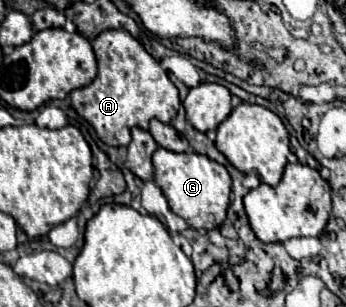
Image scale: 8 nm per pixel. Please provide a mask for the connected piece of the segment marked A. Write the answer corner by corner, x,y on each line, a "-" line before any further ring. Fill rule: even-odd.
105,30
91,42
99,72
97,78
83,88
71,92
73,108
81,114
97,132
97,136
109,146
121,146
131,142
131,128
139,126
143,130
149,128
151,118
159,118
161,122
169,122
179,106
179,90
169,80
169,74
161,68
161,64
141,46
125,30

